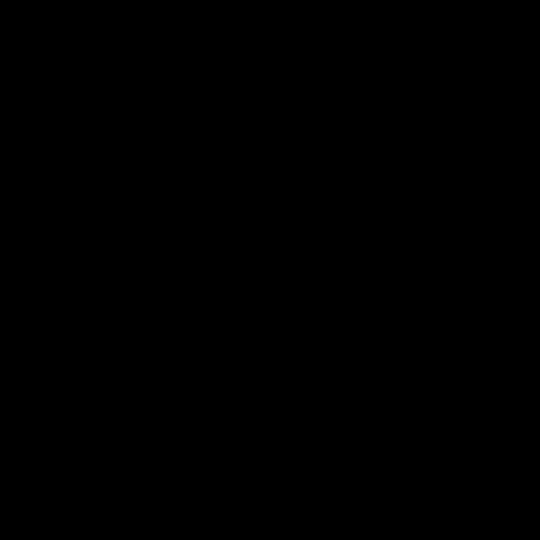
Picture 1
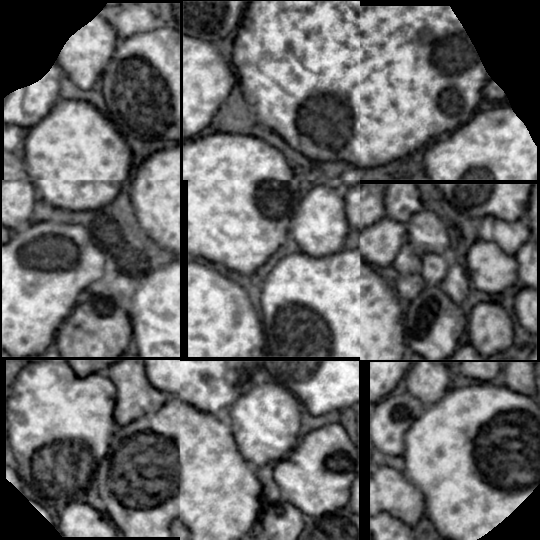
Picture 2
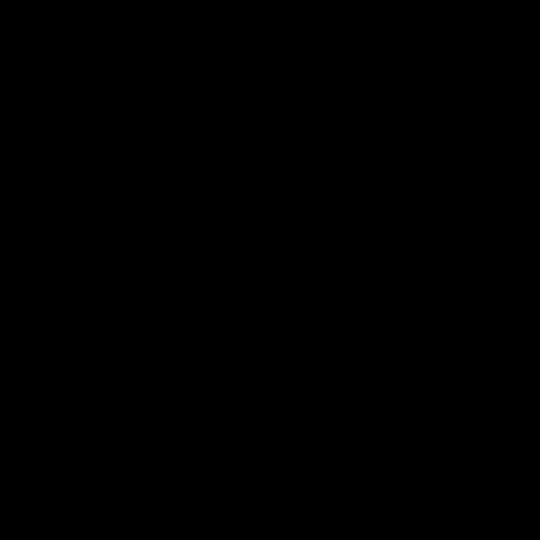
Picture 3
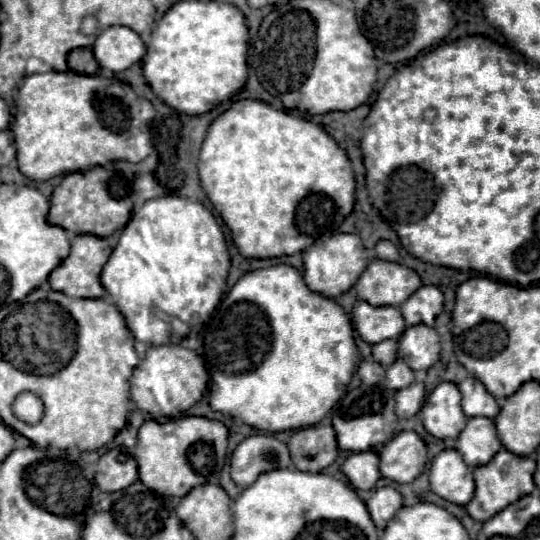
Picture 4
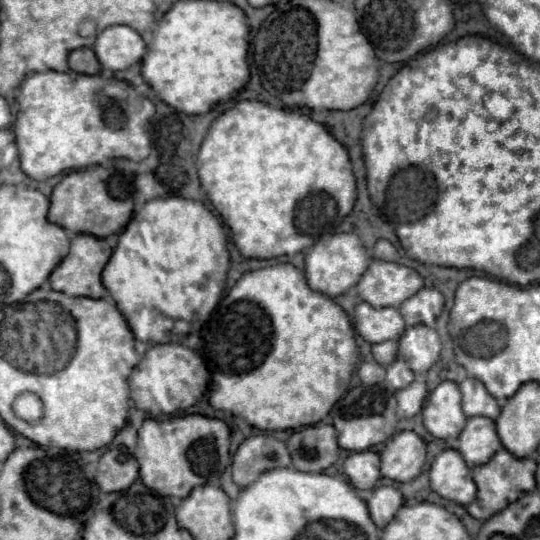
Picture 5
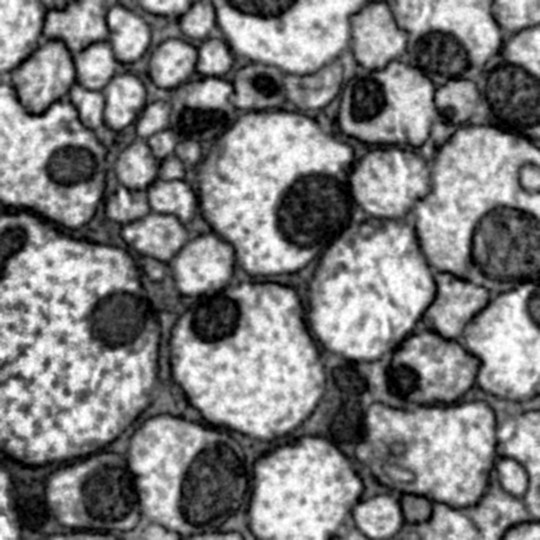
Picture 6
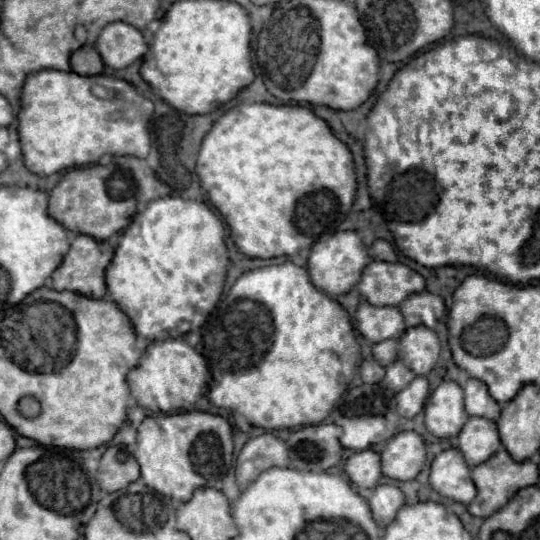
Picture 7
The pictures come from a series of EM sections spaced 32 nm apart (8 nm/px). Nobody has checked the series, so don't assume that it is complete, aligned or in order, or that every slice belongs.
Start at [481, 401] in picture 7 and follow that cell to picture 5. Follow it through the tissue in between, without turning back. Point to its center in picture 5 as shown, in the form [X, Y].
[476, 402]

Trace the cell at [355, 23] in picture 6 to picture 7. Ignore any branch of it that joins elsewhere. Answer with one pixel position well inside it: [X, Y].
[207, 520]

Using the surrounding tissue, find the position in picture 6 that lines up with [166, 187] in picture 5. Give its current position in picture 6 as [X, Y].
[358, 370]

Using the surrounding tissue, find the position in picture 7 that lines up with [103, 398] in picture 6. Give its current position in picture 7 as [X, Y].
[412, 114]

